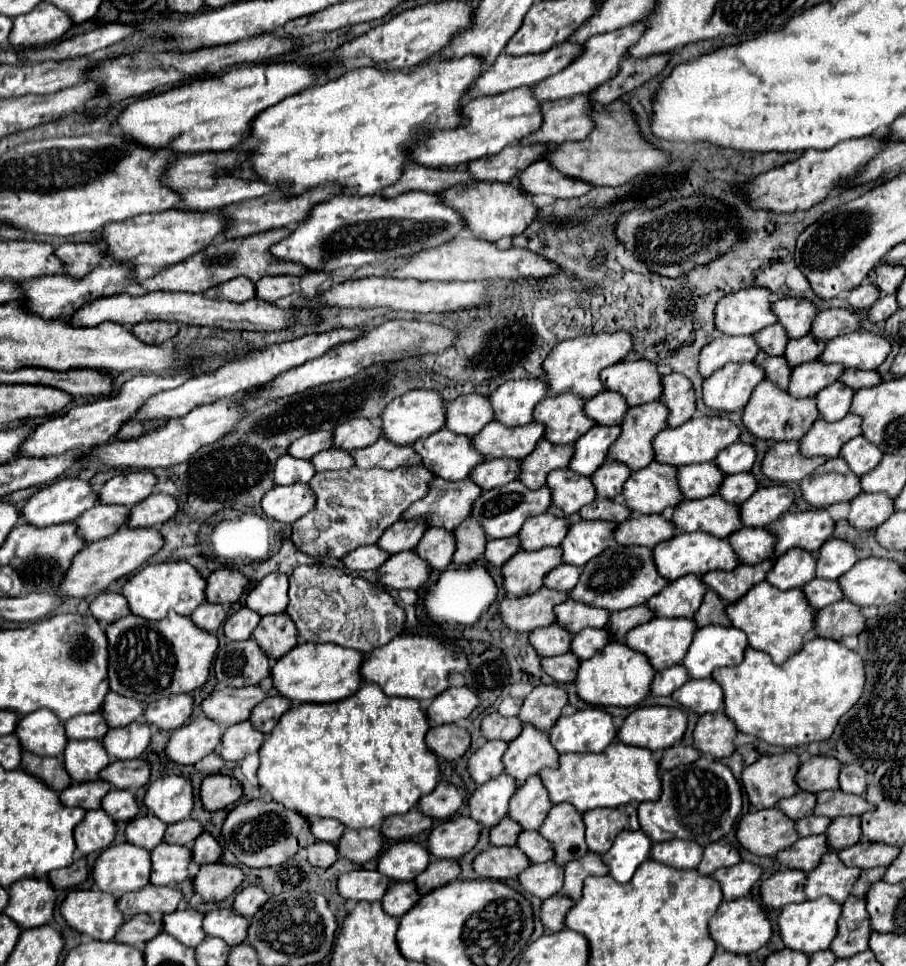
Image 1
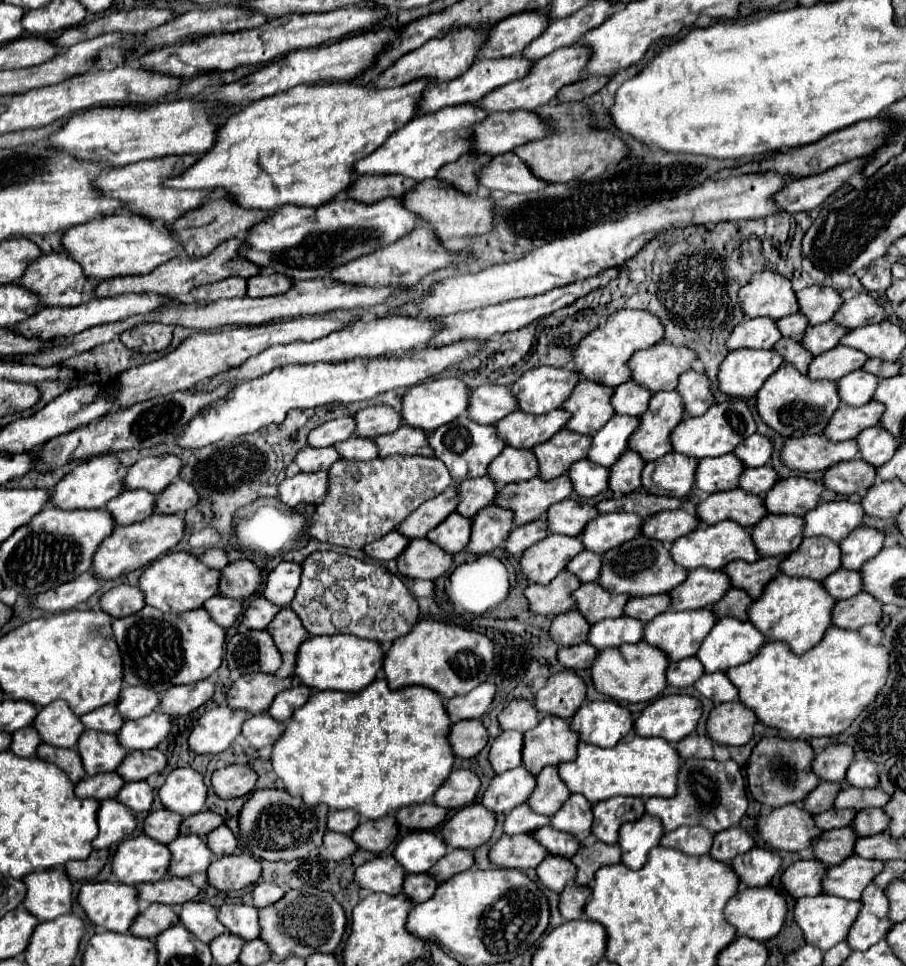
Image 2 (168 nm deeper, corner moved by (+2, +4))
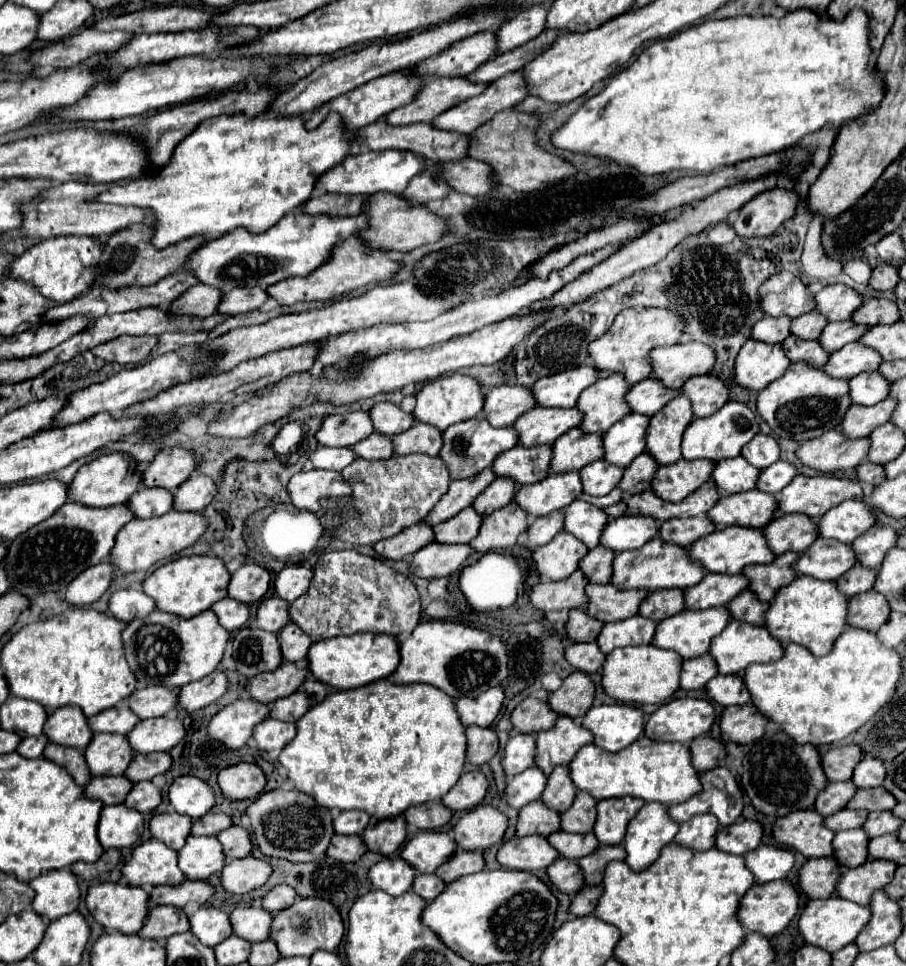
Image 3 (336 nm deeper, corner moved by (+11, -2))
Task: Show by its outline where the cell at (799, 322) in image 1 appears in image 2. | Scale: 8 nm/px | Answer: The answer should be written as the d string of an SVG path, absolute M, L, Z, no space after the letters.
M809 286L799 290L797 294L799 312L807 318L809 326L829 322L839 304L843 302L839 292L833 288L821 288L821 286Z

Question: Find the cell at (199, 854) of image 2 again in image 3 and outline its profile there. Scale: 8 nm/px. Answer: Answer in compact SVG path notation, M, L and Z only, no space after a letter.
M190 836L180 850L180 870L190 880L208 880L224 868L222 844L216 836Z

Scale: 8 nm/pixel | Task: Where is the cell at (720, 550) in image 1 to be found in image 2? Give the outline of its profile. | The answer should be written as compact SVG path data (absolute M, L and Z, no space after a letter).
M719 522L715 526L709 526L709 524L699 524L693 532L689 532L687 536L681 536L677 538L671 548L669 548L669 554L673 558L675 564L679 564L681 568L685 570L695 570L699 566L703 568L709 568L709 570L719 570L719 566L723 568L727 562L733 562L733 560L745 560L745 562L753 562L759 558L753 542L751 542L751 536L749 536L749 530L735 524L735 522Z

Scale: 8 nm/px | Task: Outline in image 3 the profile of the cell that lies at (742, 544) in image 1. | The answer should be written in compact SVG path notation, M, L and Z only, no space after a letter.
M780 514L764 528L764 534L776 556L784 552L800 554L818 538L818 526L806 514Z

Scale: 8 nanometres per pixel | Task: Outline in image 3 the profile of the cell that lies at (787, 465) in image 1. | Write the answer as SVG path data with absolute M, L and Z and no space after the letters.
M838 430L808 440L798 450L802 464L808 464L820 472L838 472L860 466L870 450L870 438L848 438Z

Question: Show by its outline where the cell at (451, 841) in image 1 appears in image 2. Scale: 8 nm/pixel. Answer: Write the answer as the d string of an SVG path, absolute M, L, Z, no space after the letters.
M469 804L441 824L439 832L449 848L475 850L491 838L495 814L481 804Z

